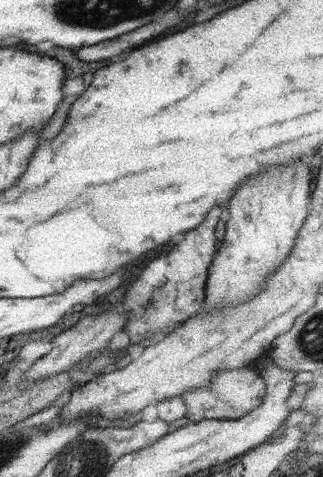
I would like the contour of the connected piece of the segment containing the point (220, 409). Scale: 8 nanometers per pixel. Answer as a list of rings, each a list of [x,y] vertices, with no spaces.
[[[252,368],[222,370],[210,379],[210,383],[204,387],[190,389],[182,393],[187,408],[186,418],[192,423],[210,419],[238,420],[252,409],[258,407],[266,396],[266,384],[257,371]]]

